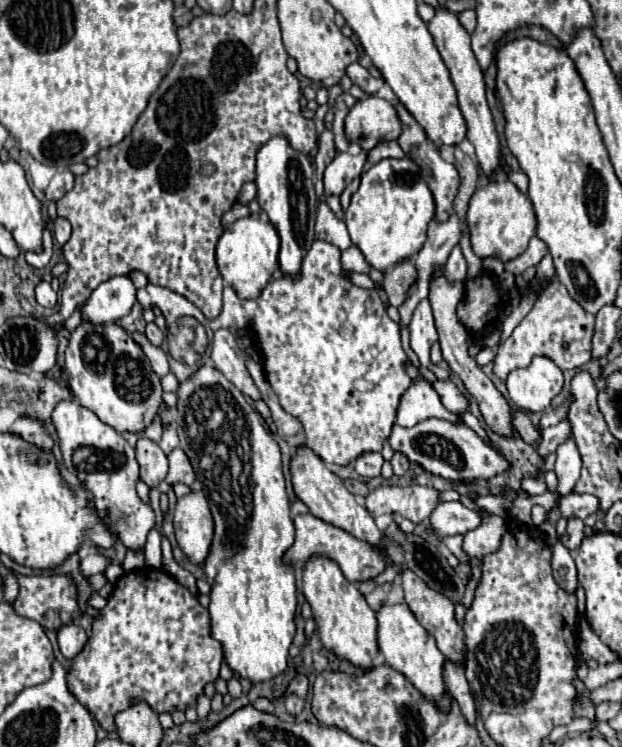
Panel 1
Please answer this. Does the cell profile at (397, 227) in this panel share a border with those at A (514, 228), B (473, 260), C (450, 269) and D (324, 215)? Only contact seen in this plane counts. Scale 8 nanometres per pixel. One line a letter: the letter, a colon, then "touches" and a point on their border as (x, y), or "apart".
A: apart
B: apart
C: apart
D: touches (347, 231)

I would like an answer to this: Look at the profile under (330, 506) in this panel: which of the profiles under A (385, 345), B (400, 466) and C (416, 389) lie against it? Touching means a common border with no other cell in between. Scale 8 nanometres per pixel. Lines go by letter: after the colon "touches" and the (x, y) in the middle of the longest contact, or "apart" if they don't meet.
A: touches (317, 455)
B: apart
C: apart

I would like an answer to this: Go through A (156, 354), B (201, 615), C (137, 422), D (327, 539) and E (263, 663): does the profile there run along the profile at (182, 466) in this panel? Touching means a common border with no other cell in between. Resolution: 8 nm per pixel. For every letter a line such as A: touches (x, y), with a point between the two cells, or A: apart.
A: apart
B: apart
C: apart
D: apart
E: touches (189, 462)

